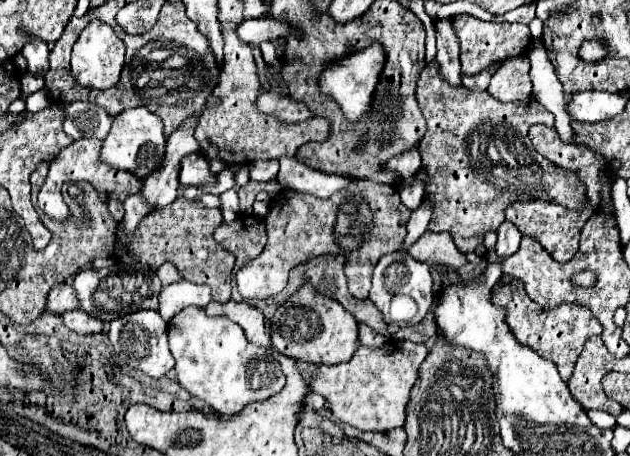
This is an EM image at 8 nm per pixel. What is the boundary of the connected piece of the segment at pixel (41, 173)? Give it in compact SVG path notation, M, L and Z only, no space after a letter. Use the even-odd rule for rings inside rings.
M45 161L41 167L37 167L35 171L33 171L33 175L31 175L31 185L33 185L33 191L31 191L31 199L33 199L33 205L35 205L35 209L37 209L37 213L39 213L39 217L41 215L45 215L45 213L41 213L41 209L37 207L37 193L39 193L39 189L41 189L41 185L43 185L43 181L45 181L45 177L47 177L47 171L49 171L50 162Z

